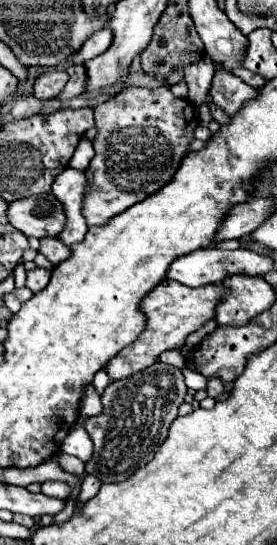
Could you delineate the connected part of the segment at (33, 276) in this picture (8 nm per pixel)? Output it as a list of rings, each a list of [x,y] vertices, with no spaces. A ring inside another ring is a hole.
[[[36,267],[36,269],[28,271],[26,287],[36,293],[36,291],[42,291],[48,285],[48,281],[50,281],[50,271],[48,269],[42,269],[42,267]]]

